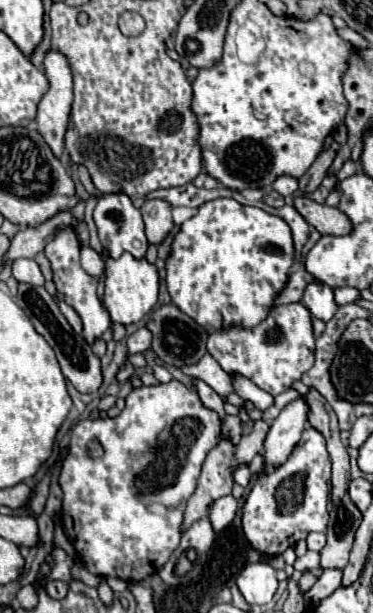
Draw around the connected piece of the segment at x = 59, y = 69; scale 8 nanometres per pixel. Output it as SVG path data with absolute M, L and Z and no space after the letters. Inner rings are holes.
M50 49L44 59L44 71L50 81L50 89L38 105L36 125L38 133L50 145L56 157L64 151L64 133L72 107L72 71L70 61L56 49Z

